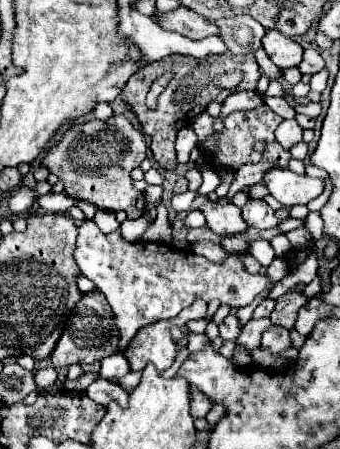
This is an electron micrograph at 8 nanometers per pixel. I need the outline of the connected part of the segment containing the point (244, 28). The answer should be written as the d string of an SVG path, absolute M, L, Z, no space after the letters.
M229 16L215 22L219 22L221 38L233 54L247 54L261 48L261 38L267 32L259 22L247 16Z

